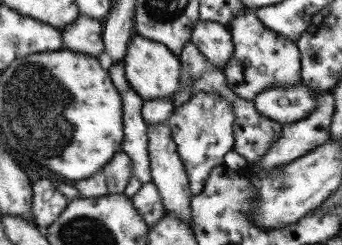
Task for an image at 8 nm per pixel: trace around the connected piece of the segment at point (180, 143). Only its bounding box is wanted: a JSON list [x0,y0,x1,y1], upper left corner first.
[164,92,233,195]

